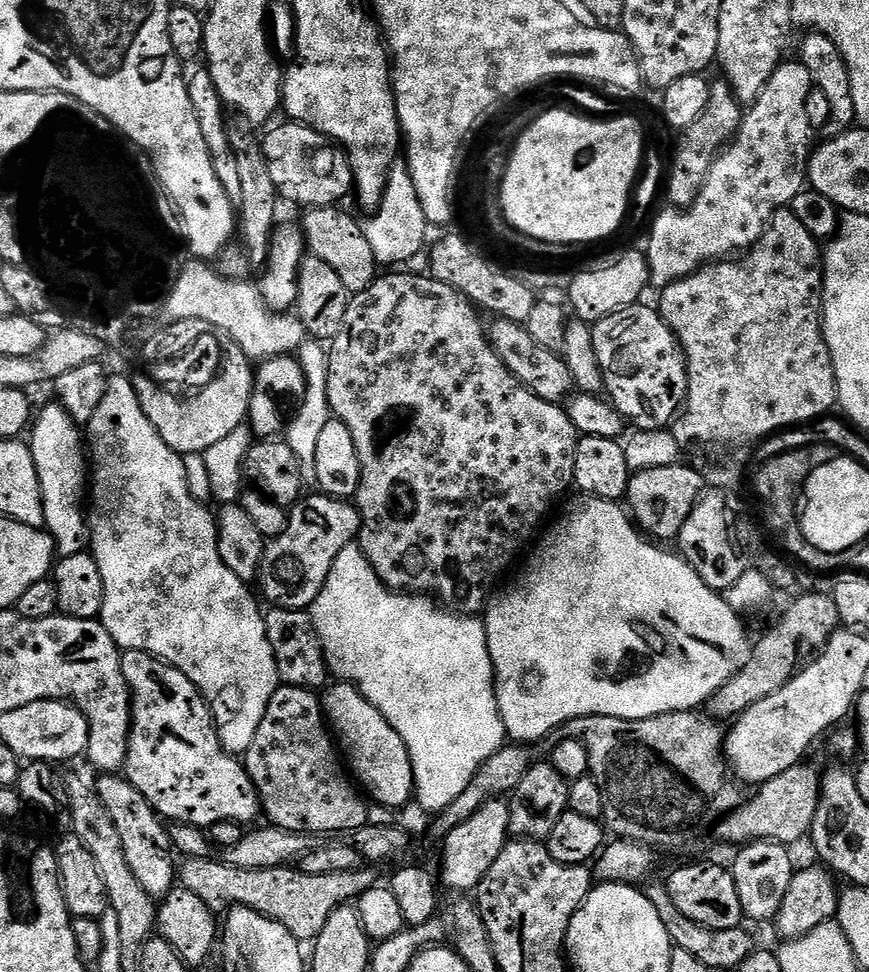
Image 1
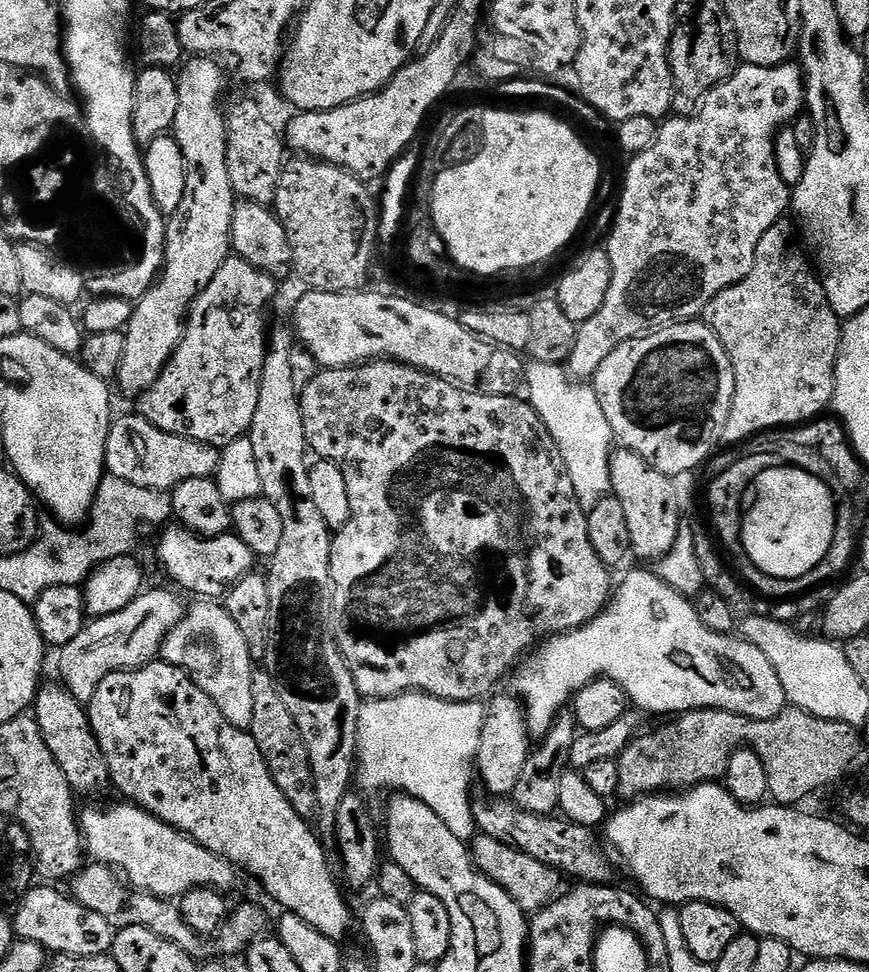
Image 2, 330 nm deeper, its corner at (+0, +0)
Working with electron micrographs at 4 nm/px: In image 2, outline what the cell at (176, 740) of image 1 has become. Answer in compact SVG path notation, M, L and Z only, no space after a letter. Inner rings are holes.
M163 662L115 672L102 681L86 707L98 746L106 754L111 783L114 788L116 784L125 801L144 808L237 869L245 868L260 879L261 886L284 907L285 913L302 918L326 938L343 941L352 924L352 912L340 893L342 884L337 873L335 876L328 865L321 837L275 785L251 733L235 728L188 673Z

